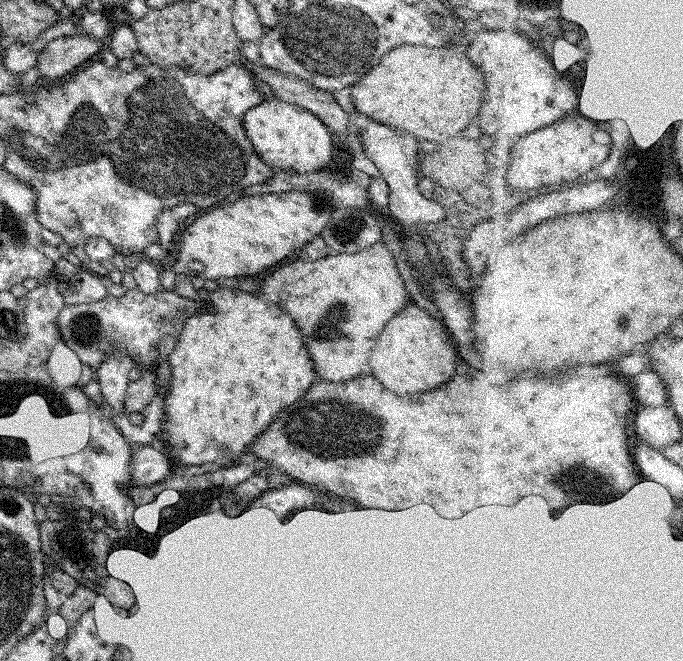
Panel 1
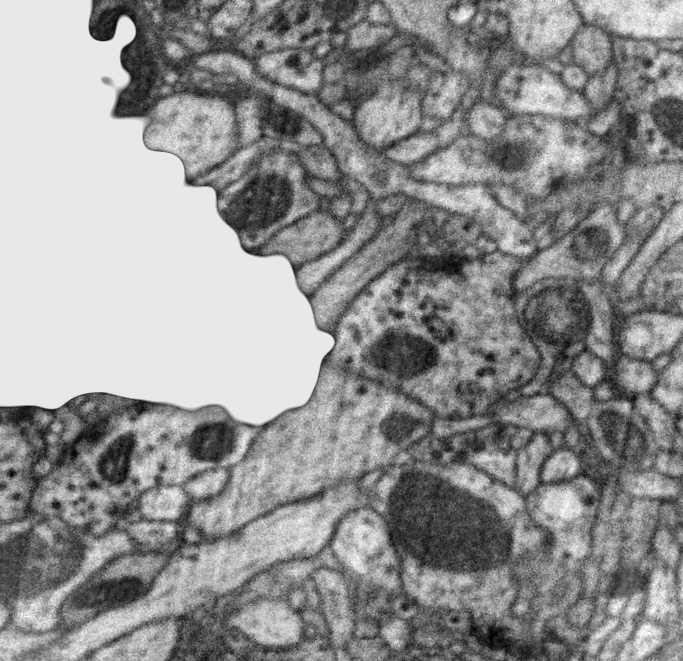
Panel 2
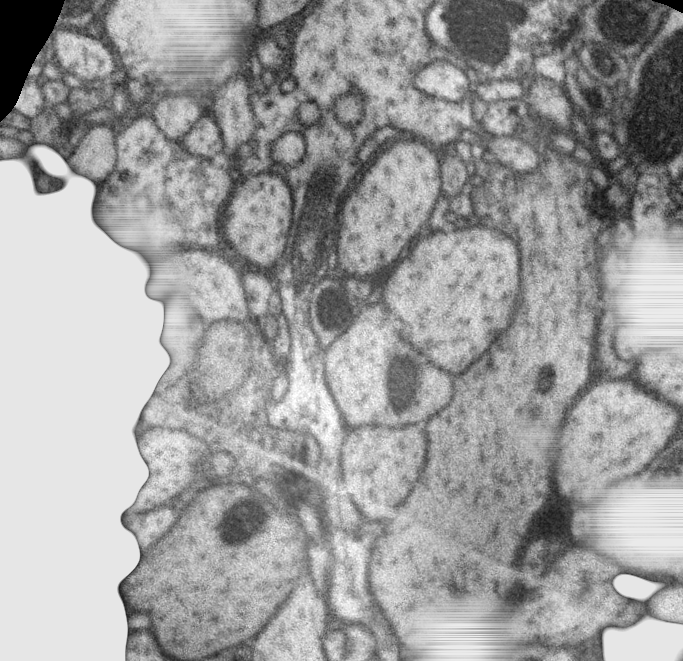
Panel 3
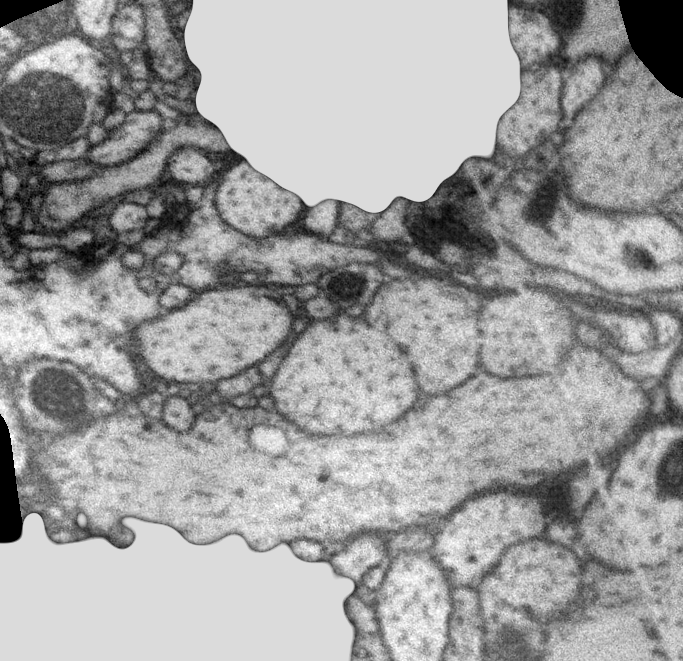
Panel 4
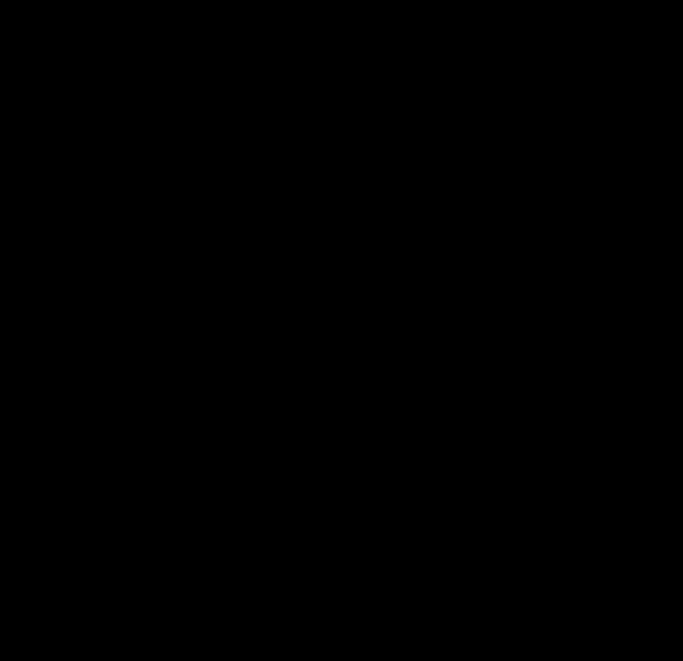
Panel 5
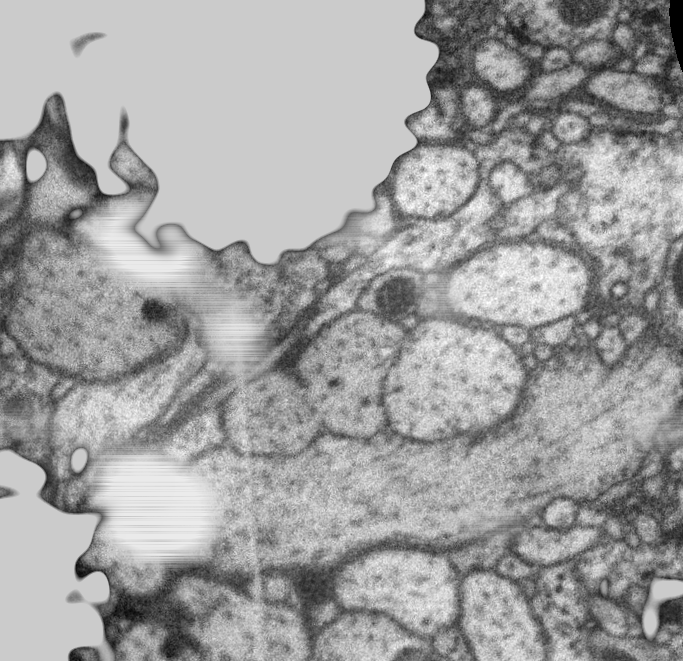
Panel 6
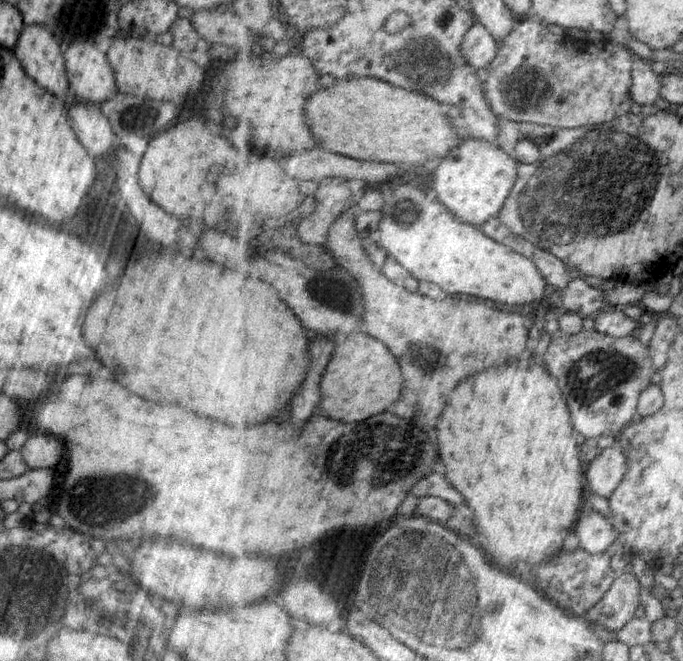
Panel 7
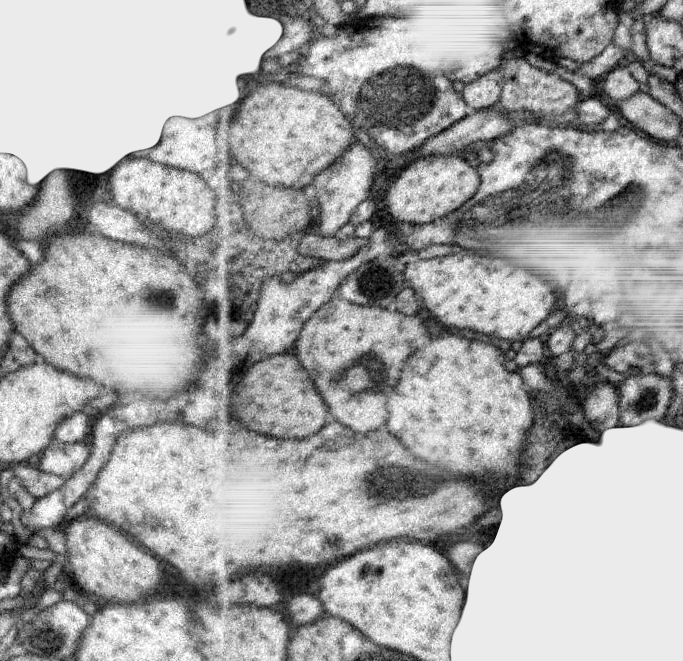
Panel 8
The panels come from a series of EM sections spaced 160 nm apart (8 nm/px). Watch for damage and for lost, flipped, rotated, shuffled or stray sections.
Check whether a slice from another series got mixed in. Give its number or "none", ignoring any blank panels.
2

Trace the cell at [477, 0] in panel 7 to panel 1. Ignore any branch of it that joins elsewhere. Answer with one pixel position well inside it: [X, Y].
[245, 26]

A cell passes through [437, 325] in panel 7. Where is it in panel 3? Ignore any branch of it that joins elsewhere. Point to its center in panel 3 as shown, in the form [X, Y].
[379, 377]

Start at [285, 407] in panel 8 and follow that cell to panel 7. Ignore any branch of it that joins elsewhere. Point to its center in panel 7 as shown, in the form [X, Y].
[364, 379]

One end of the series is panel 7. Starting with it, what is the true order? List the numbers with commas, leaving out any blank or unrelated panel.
7, 1, 8, 3, 6, 4

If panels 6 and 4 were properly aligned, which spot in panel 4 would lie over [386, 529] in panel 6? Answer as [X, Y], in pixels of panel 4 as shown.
[461, 493]

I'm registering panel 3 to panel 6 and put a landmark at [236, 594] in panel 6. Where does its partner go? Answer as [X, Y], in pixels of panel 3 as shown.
[512, 595]

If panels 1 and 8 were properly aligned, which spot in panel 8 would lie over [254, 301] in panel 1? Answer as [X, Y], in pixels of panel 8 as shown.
[461, 361]

